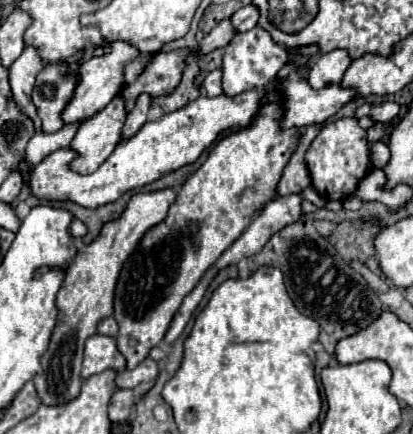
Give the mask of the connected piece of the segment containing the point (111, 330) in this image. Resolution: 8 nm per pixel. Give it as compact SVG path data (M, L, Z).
M109 316L109 318L101 320L99 326L97 326L97 332L105 334L105 336L117 336L117 322L115 322L115 318Z

